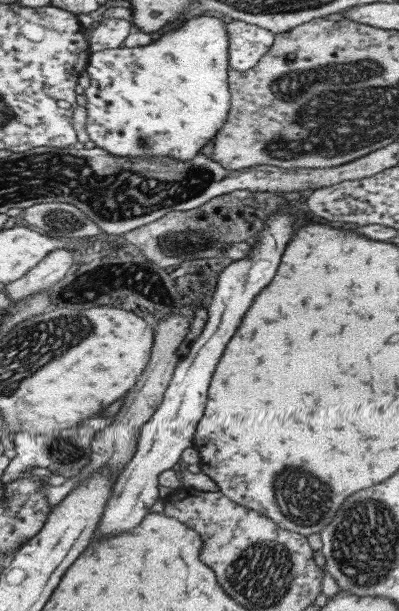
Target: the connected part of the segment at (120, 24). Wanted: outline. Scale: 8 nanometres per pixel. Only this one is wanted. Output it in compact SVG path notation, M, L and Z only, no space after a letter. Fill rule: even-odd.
M121 18L101 19L90 34L88 47L90 51L117 48L129 32L132 32L132 23Z

